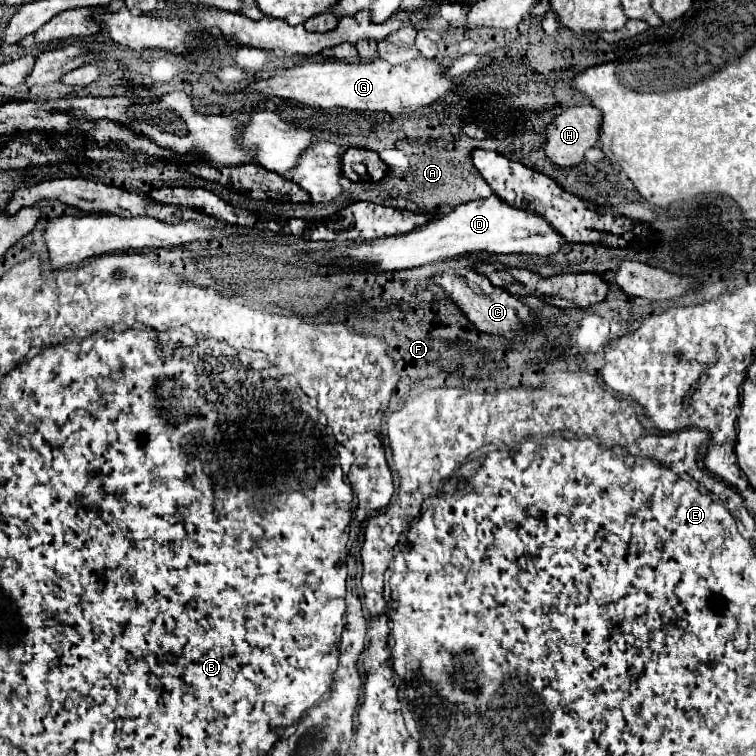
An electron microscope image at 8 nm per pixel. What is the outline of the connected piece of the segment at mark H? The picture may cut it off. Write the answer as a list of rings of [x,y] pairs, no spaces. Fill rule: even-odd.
[[[590,103],[570,107],[546,129],[546,155],[560,167],[574,167],[584,159],[586,149],[598,143],[602,111]]]

